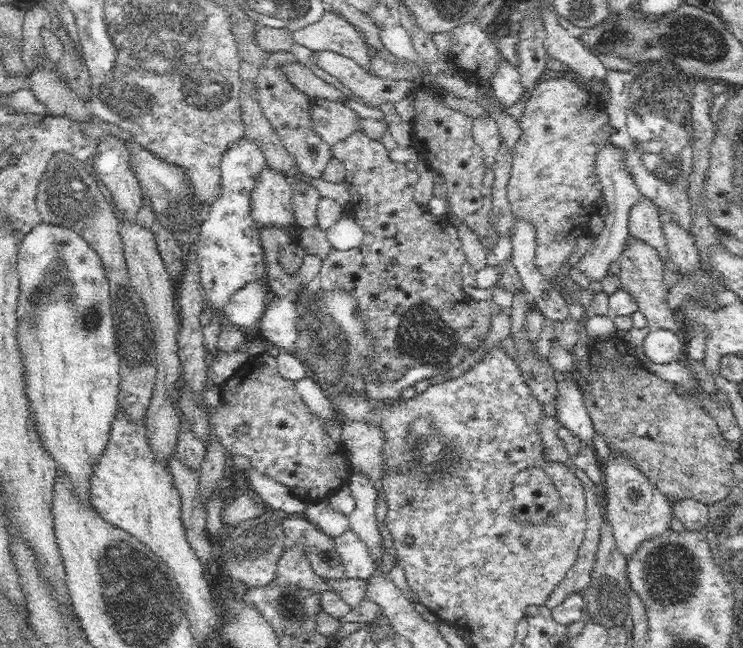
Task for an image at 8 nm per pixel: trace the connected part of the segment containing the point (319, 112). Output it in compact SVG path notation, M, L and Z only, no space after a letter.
M312 98L312 102L310 121L328 145L335 145L360 130L360 116L344 102L316 98Z

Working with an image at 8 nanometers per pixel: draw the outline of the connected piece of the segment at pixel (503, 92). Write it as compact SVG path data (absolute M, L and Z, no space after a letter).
M504 60L498 64L498 70L492 76L491 86L497 101L504 107L514 106L524 96L524 87L518 67Z

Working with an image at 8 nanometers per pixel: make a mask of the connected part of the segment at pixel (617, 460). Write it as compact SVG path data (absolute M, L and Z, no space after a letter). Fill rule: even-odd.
M611 448L606 464L602 465L602 471L602 483L604 484L604 497L606 499L604 516L611 526L619 553L625 556L627 560L630 560L630 556L634 555L634 552L646 540L652 540L654 536L660 536L660 534L670 530L670 522L675 517L674 509L666 496L646 478L643 472L640 472L638 468L634 468L634 465L625 456L617 456L617 452L613 452Z

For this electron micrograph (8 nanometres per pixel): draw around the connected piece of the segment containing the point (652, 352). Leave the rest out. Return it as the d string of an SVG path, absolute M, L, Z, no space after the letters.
M665 329L651 331L642 342L648 361L658 364L684 359L685 342L680 334Z

